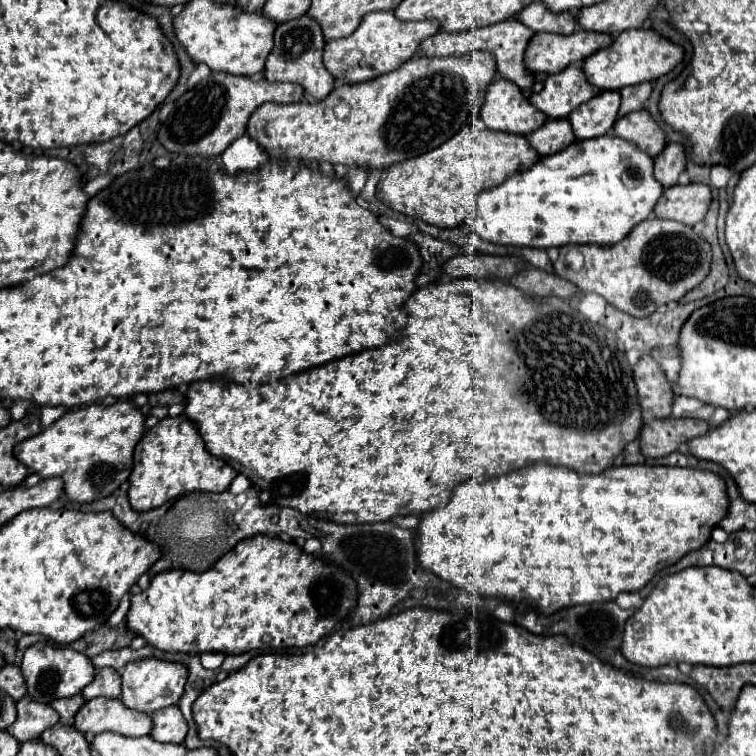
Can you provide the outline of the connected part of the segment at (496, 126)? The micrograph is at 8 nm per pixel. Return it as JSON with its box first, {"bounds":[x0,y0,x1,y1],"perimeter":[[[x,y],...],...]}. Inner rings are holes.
{"bounds":[479,79,545,135],"perimeter":[[[497,79],[489,85],[485,103],[483,103],[479,115],[487,129],[515,133],[515,135],[527,135],[545,123],[545,115],[539,115],[539,111],[521,95],[519,87],[515,87],[515,83],[509,83],[507,79]]]}

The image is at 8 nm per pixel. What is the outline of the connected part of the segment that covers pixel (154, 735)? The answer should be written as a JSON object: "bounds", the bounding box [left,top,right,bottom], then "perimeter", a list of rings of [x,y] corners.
{"bounds":[149,705,187,743],"perimeter":[[[175,705],[163,711],[153,711],[151,721],[153,721],[153,729],[149,733],[151,739],[165,743],[183,743],[187,735],[187,723]]]}

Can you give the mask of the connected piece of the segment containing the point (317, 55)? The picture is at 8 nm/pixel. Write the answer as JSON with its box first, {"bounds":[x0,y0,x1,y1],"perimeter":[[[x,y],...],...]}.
{"bounds":[265,15,333,101],"perimeter":[[[307,15],[281,23],[275,29],[273,35],[273,49],[265,61],[265,79],[271,83],[301,83],[305,97],[311,101],[321,101],[329,95],[329,91],[333,89],[333,77],[329,75],[329,71],[323,67],[323,35],[319,25],[309,19]]]}

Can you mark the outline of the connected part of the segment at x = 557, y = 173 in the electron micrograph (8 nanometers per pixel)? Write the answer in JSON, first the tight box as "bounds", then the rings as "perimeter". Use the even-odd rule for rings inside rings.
{"bounds":[465,135,663,247],"perimeter":[[[603,135],[587,141],[575,141],[563,151],[539,159],[531,169],[515,173],[499,187],[479,193],[477,209],[465,219],[481,239],[513,247],[563,247],[573,243],[613,245],[619,243],[637,223],[647,219],[661,197],[663,187],[653,179],[653,159],[615,135]],[[625,173],[631,173],[631,187],[625,185]]]}

